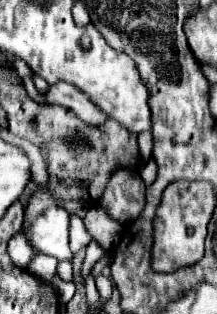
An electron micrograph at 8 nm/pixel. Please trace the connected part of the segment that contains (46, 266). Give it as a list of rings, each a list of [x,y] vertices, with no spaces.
[[[34,254],[34,258],[30,260],[26,270],[48,282],[56,274],[56,262],[58,262],[56,258],[50,258],[50,256],[44,256],[44,254]]]

